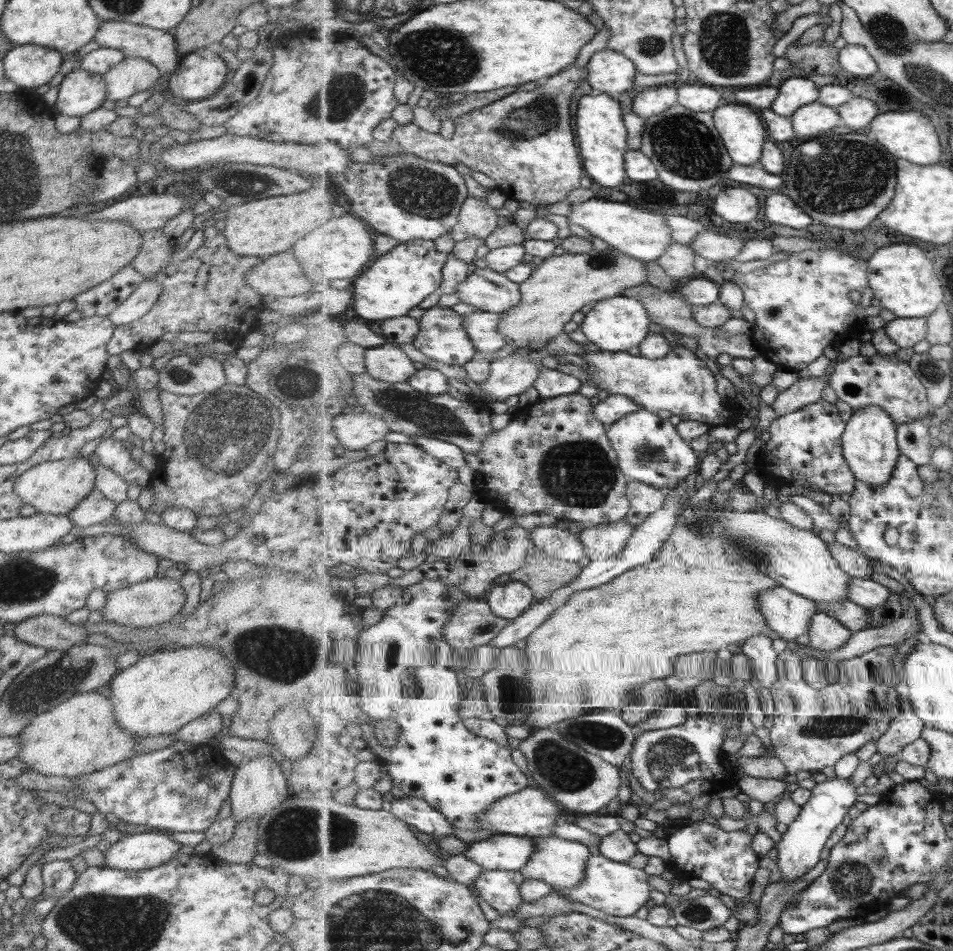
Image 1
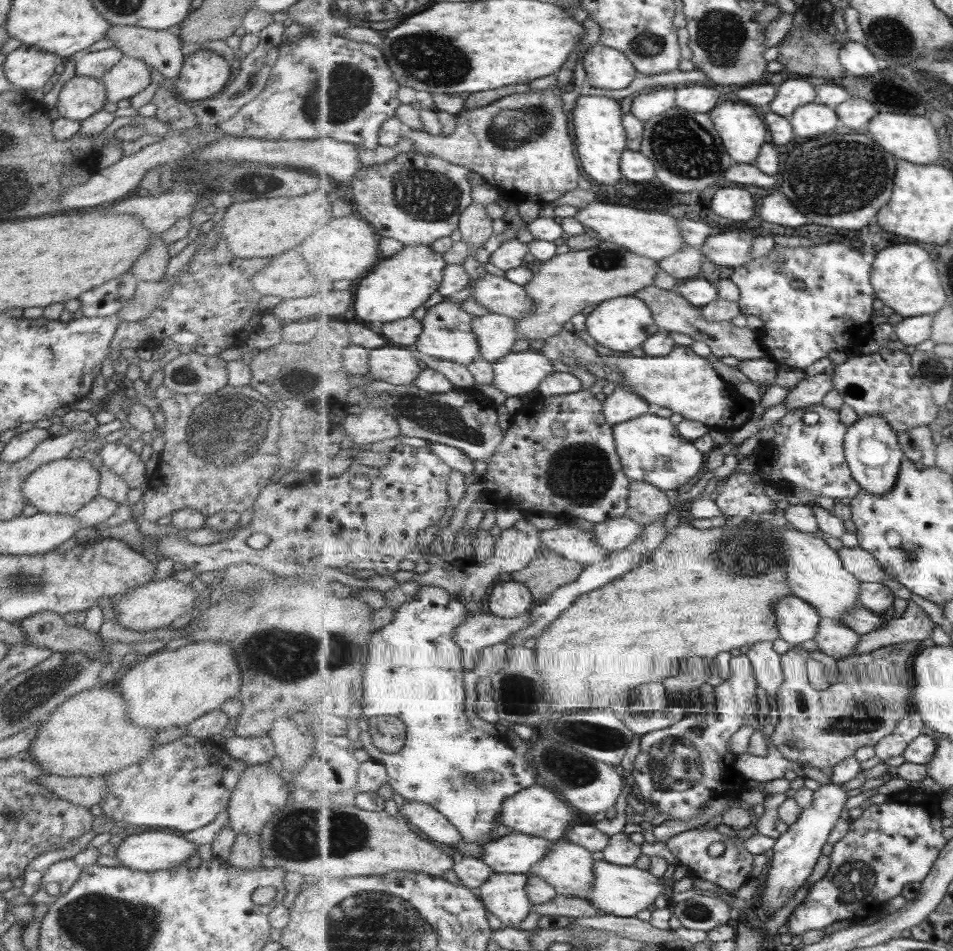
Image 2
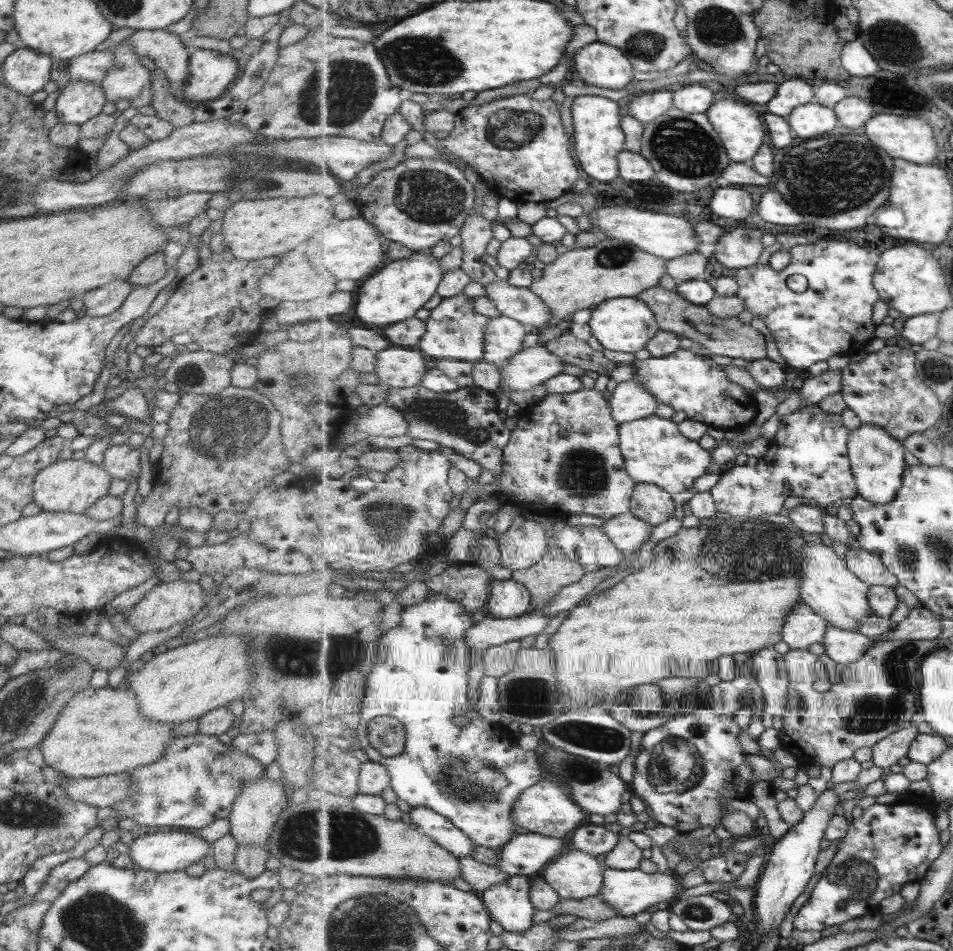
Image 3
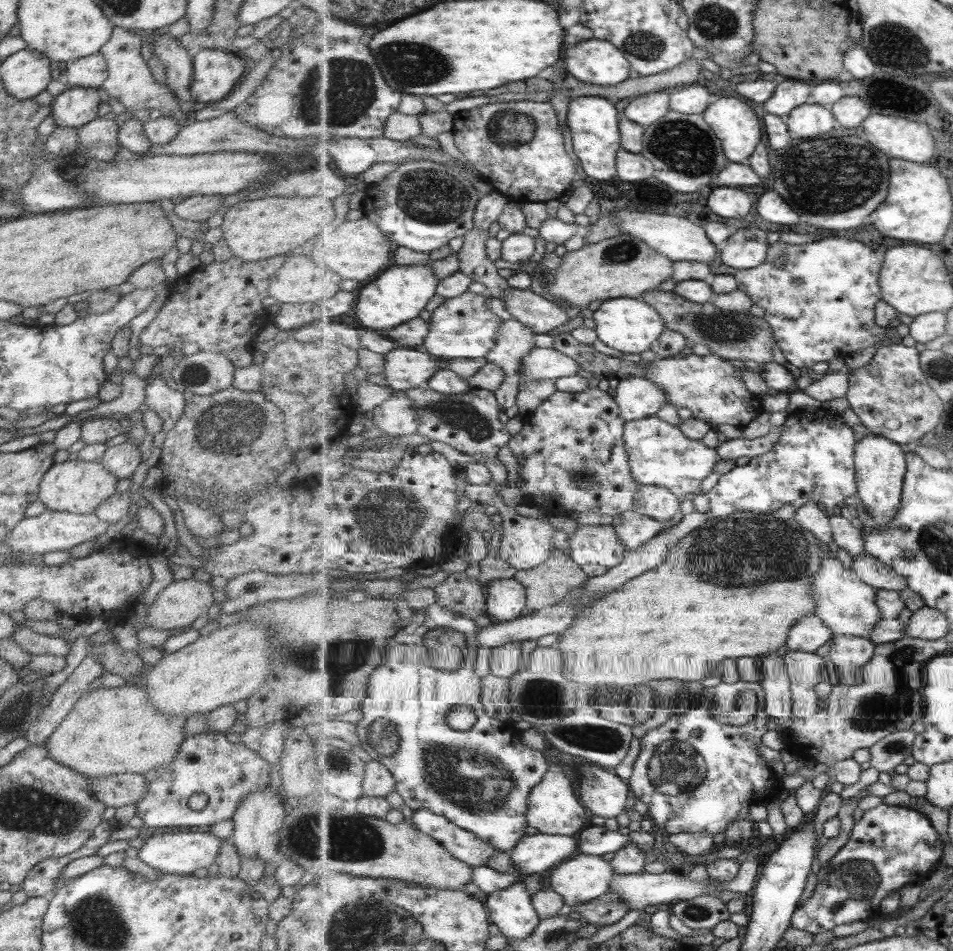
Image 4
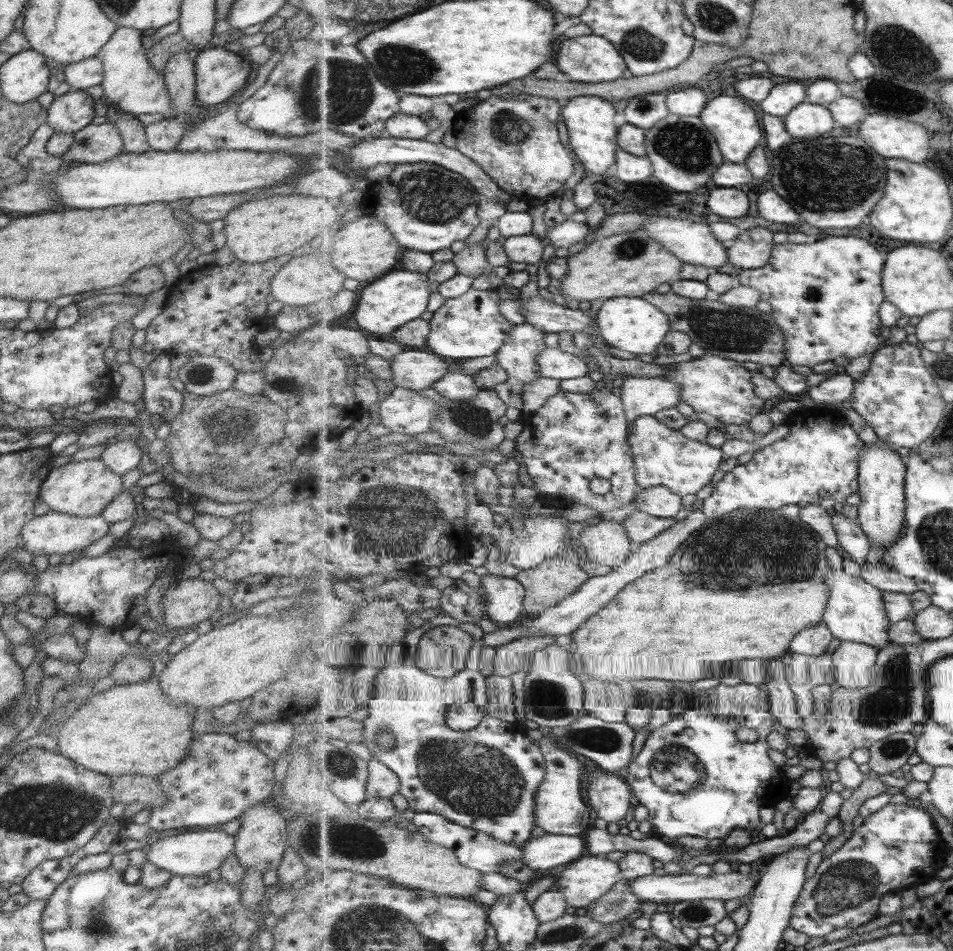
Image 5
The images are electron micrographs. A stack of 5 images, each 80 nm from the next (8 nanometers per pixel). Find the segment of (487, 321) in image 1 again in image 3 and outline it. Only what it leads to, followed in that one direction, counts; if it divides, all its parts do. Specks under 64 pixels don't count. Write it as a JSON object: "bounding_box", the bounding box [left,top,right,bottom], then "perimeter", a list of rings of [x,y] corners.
{"bounding_box":[482,316,529,368],"perimeter":[[[510,316],[490,317],[486,326],[487,348],[482,360],[499,368],[505,366],[515,354],[525,350],[523,338],[529,331],[528,326]]]}

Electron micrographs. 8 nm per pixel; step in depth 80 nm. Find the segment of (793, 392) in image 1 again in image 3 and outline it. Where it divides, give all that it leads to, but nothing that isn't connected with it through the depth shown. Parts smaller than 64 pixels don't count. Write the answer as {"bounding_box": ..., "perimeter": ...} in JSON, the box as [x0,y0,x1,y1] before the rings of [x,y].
{"bounding_box":[799,369,842,404],"perimeter":[[[828,369],[816,377],[809,377],[799,389],[800,398],[806,404],[819,404],[823,398],[842,392],[842,371]]]}

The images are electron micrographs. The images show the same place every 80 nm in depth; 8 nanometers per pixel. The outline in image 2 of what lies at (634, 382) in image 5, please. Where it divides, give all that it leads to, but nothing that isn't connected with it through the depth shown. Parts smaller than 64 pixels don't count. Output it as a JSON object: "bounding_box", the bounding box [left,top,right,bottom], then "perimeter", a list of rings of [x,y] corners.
{"bounding_box":[603,386,654,426],"perimeter":[[[617,386],[603,401],[603,412],[612,426],[653,412],[654,408],[637,392],[622,386]]]}

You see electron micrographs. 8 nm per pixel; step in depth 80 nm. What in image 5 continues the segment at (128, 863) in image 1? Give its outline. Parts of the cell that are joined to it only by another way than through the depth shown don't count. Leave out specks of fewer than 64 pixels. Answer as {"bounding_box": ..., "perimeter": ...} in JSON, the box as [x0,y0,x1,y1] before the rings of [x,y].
{"bounding_box":[145,829,234,876],"perimeter":[[[206,829],[167,836],[149,845],[149,850],[145,853],[146,861],[157,868],[173,875],[205,876],[210,870],[218,868],[228,852],[234,850],[234,836],[227,835],[221,830]]]}

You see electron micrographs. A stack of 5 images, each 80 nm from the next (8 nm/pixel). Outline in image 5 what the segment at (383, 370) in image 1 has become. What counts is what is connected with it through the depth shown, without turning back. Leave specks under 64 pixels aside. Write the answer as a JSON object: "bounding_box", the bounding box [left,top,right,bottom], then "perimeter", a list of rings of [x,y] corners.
{"bounding_box":[391,348,449,391],"perimeter":[[[407,348],[391,360],[392,382],[396,387],[422,391],[449,372],[449,360],[431,353],[428,349]]]}

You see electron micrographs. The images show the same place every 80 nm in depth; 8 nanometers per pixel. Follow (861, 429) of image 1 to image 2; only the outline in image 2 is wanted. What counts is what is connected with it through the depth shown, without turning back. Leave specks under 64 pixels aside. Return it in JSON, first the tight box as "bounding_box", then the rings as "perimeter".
{"bounding_box":[845,415,905,496],"perimeter":[[[883,415],[856,417],[855,422],[848,427],[845,438],[846,459],[852,475],[863,490],[879,496],[887,494],[898,482],[902,460],[905,458],[898,435]]]}

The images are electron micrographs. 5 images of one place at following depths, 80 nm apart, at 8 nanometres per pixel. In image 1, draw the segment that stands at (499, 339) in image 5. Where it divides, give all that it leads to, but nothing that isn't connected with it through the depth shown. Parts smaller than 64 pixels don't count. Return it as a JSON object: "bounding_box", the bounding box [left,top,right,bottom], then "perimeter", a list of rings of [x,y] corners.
{"bounding_box":[412,307,477,366],"perimeter":[[[430,307],[420,318],[419,334],[414,336],[412,344],[423,355],[431,360],[449,364],[449,366],[465,366],[471,359],[477,356],[477,349],[471,340],[471,337],[464,329],[464,316],[457,314],[451,307]]]}

